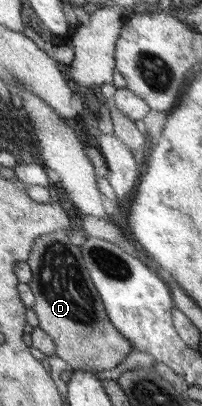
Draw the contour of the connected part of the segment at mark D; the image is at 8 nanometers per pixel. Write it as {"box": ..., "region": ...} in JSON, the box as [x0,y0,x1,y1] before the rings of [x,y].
{"box":[26,229,132,373],"region":[[[63,229],[38,236],[27,255],[26,263],[31,271],[31,278],[29,278],[27,286],[33,293],[32,309],[38,323],[36,328],[41,329],[51,337],[54,353],[65,364],[68,364],[72,371],[87,370],[91,373],[98,370],[111,370],[129,354],[132,346],[107,321],[100,296],[85,268],[81,249],[69,243],[68,238],[69,230]]]}

